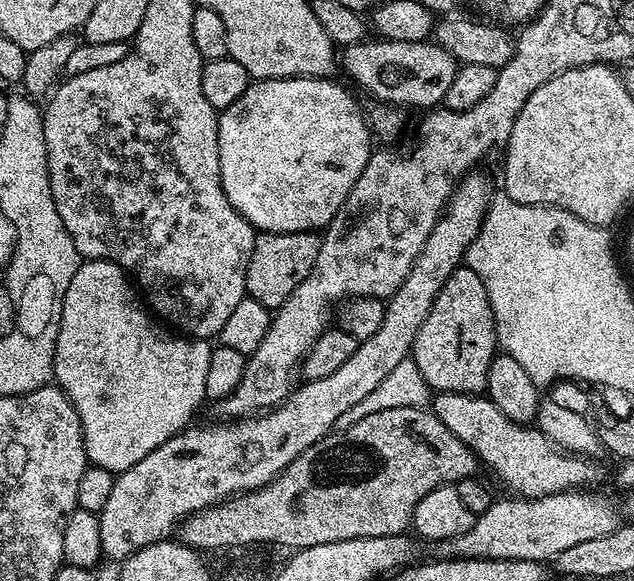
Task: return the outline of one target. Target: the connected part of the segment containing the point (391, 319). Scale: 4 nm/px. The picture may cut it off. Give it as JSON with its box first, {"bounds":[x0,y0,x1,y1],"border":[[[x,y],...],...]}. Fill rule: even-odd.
{"bounds":[99,170,495,562],"border":[[[474,170],[468,176],[463,177],[456,190],[451,194],[449,203],[445,205],[444,212],[438,216],[435,228],[431,234],[427,234],[427,242],[423,242],[423,250],[419,250],[419,258],[411,266],[411,274],[395,290],[393,296],[388,297],[383,322],[379,330],[371,334],[369,340],[358,343],[355,354],[335,370],[335,374],[327,374],[327,378],[318,380],[306,379],[299,387],[294,389],[292,395],[288,396],[282,404],[262,412],[256,418],[242,418],[236,422],[221,422],[225,424],[209,424],[206,428],[190,426],[185,431],[173,436],[163,446],[151,450],[147,458],[135,462],[126,472],[120,473],[114,479],[111,486],[111,495],[107,498],[107,506],[99,513],[101,517],[101,555],[114,562],[127,559],[135,554],[143,546],[151,546],[156,540],[164,540],[180,525],[182,520],[202,512],[204,508],[210,508],[212,504],[219,504],[242,492],[254,492],[257,488],[267,486],[278,474],[307,446],[315,446],[323,437],[334,431],[336,422],[351,406],[358,405],[367,394],[371,393],[379,382],[387,378],[391,370],[411,356],[413,343],[419,334],[419,326],[427,318],[439,290],[453,277],[453,271],[462,267],[465,259],[465,252],[475,242],[479,230],[485,221],[485,215],[489,204],[493,201],[495,189],[489,181],[489,176],[482,170]]]}

